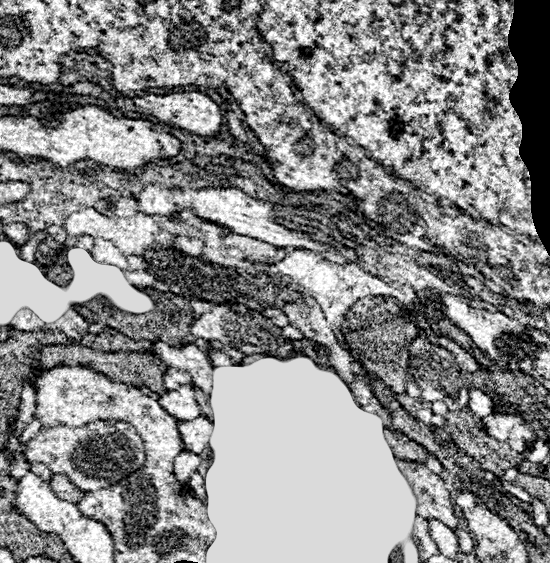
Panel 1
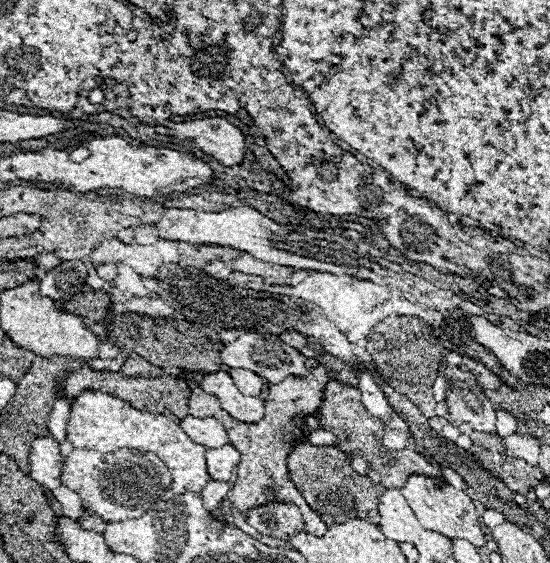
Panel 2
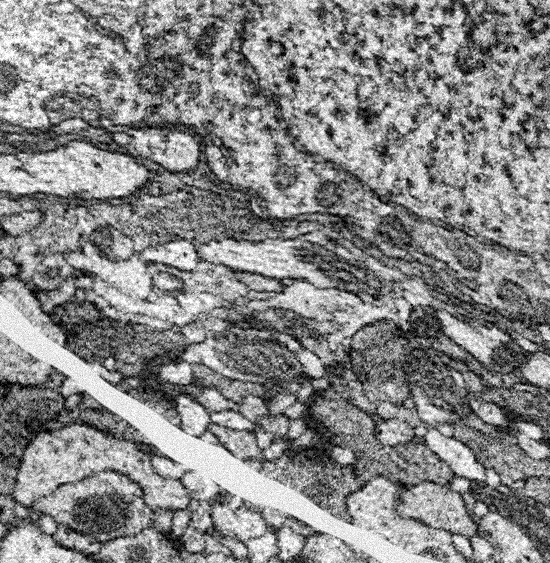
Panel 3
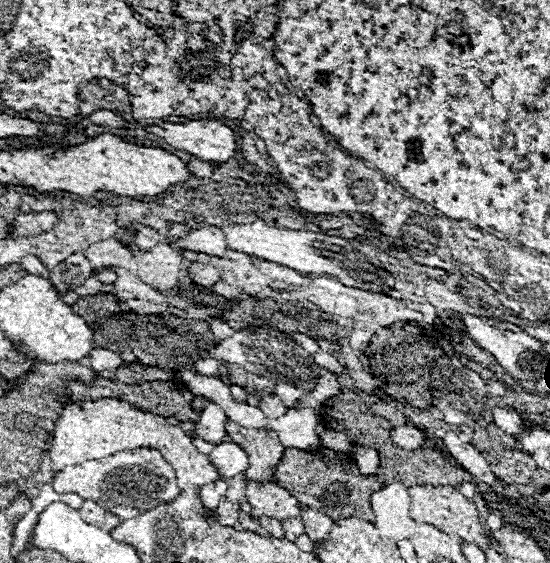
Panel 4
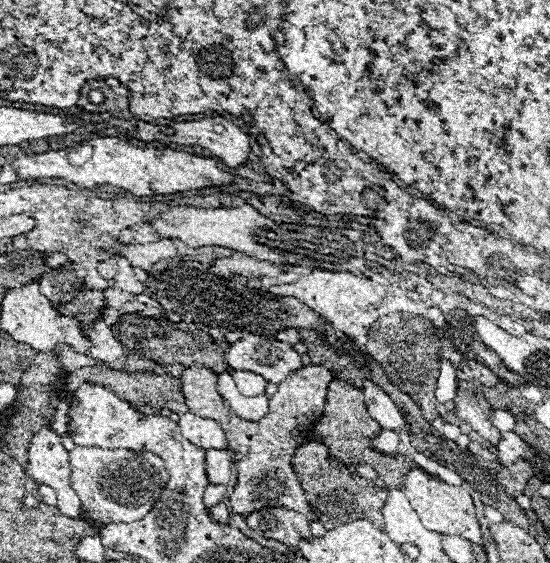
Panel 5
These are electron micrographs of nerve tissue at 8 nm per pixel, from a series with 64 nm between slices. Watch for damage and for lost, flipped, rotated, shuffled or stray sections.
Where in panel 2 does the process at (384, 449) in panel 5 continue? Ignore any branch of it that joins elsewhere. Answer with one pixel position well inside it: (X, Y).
(397, 441)

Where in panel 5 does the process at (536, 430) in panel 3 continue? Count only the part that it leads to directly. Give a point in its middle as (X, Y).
(512, 447)

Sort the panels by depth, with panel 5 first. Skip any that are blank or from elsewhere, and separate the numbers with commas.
5, 2, 1, 4, 3

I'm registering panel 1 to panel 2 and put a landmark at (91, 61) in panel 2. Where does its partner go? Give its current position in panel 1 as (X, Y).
(74, 31)

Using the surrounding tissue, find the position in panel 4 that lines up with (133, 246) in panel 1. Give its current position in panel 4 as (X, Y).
(156, 274)

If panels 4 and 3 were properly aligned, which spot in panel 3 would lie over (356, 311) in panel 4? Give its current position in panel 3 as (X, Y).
(334, 308)

